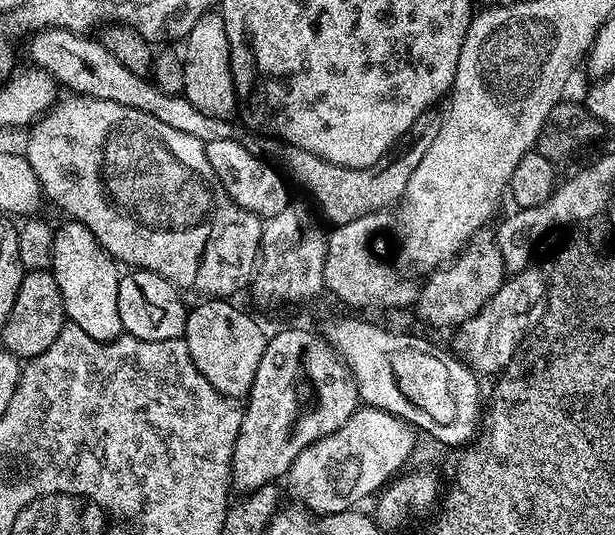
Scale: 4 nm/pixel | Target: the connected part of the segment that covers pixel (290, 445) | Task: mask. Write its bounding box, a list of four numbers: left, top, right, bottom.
[231,327,358,493]

